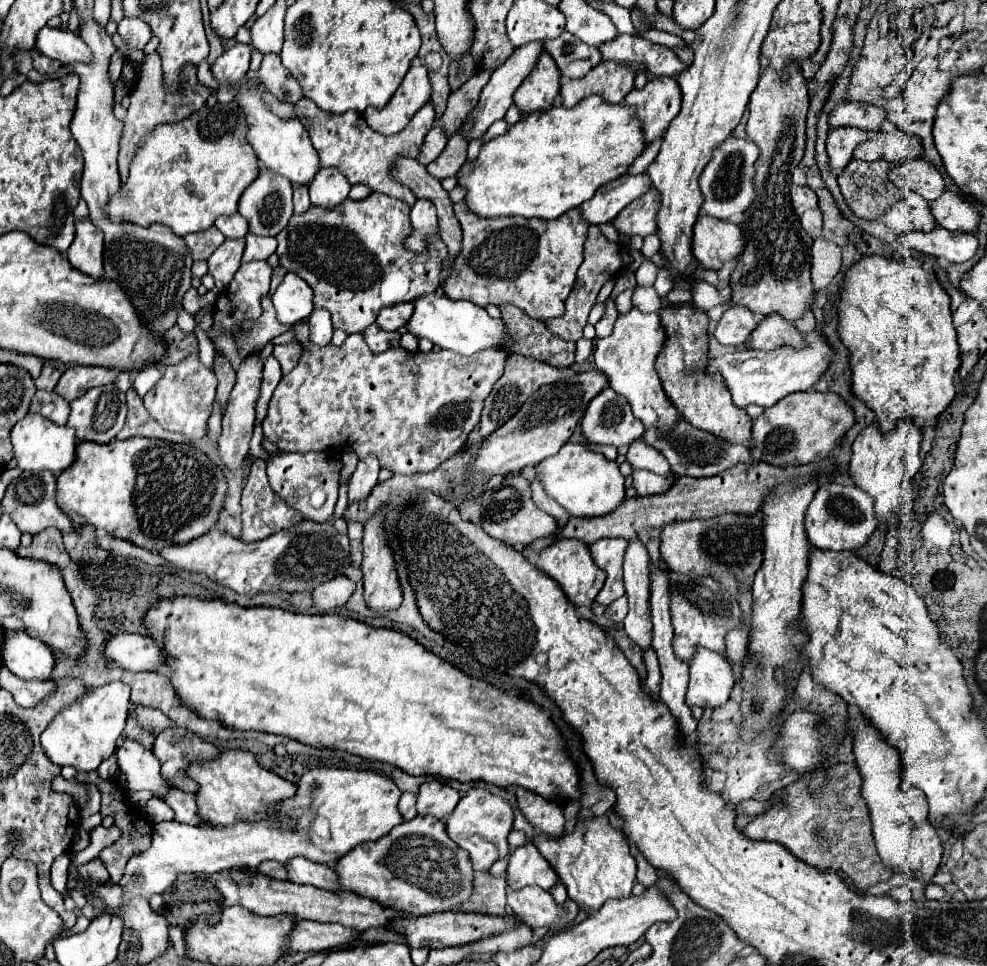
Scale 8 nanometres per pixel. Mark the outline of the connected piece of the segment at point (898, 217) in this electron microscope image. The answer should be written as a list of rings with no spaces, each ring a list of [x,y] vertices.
[[[909,192],[903,200],[891,206],[881,220],[897,236],[905,236],[915,230],[931,232],[937,226],[929,202],[915,192]]]

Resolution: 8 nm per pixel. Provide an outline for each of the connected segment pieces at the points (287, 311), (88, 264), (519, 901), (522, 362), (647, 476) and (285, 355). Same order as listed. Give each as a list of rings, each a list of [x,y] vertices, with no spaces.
[[[287,272],[271,300],[277,312],[277,320],[285,326],[293,326],[309,318],[313,312],[313,292],[309,284],[291,272]]]
[[[89,218],[75,220],[75,240],[67,250],[69,262],[83,274],[103,276],[103,232],[91,224]]]
[[[507,886],[507,904],[513,908],[515,916],[531,928],[561,928],[569,924],[579,912],[579,906],[573,900],[567,900],[565,906],[557,906],[549,892],[535,886],[523,890],[513,890]]]
[[[515,354],[511,356],[507,362],[505,362],[505,372],[503,376],[497,380],[497,384],[493,386],[491,394],[487,396],[485,400],[485,408],[483,408],[483,416],[481,416],[481,422],[479,422],[479,434],[483,438],[471,438],[471,440],[479,440],[483,442],[485,436],[489,436],[491,432],[495,432],[495,428],[501,428],[523,404],[525,400],[537,392],[541,386],[545,384],[551,384],[551,382],[559,382],[563,378],[569,378],[573,376],[575,370],[571,368],[555,368],[555,366],[549,366],[549,364],[543,364],[535,358],[527,358],[527,356],[521,356],[521,354]]]
[[[635,470],[633,472],[633,486],[639,496],[655,496],[659,492],[667,492],[671,484],[677,480],[677,474],[669,476],[659,476],[647,470]]]
[[[291,342],[291,344],[279,344],[279,346],[275,346],[273,356],[281,362],[283,374],[289,374],[289,372],[297,366],[301,352],[303,352],[303,348],[301,348],[299,342]]]

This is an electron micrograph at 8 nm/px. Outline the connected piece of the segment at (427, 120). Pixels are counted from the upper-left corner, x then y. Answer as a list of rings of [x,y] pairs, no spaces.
[[[301,98],[295,104],[297,114],[303,114],[311,120],[311,128],[309,128],[309,136],[311,142],[319,154],[319,164],[321,168],[333,166],[339,168],[345,178],[349,180],[349,184],[367,184],[371,186],[375,192],[383,192],[387,196],[399,198],[403,202],[407,202],[409,206],[415,204],[415,194],[411,194],[411,190],[407,190],[405,186],[401,186],[399,182],[395,182],[389,176],[391,170],[391,160],[397,154],[409,154],[409,158],[417,158],[419,148],[423,144],[423,138],[427,136],[427,132],[433,128],[435,122],[435,110],[433,104],[427,102],[407,124],[407,128],[403,128],[401,132],[393,134],[393,136],[383,136],[377,134],[375,130],[371,130],[363,118],[363,114],[349,110],[345,114],[331,114],[331,112],[323,112],[319,106],[315,106],[313,100],[309,98]]]

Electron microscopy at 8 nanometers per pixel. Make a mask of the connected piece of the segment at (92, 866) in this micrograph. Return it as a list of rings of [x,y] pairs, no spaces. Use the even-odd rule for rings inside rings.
[[[97,858],[97,860],[91,860],[83,866],[79,866],[79,878],[91,880],[91,884],[105,884],[109,880],[109,874],[107,874],[103,862]]]

